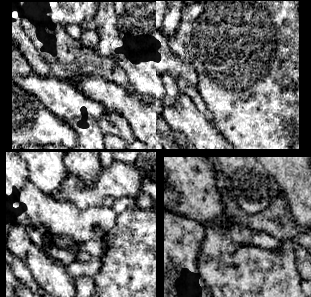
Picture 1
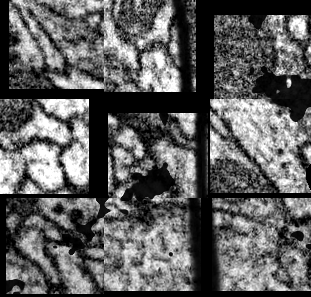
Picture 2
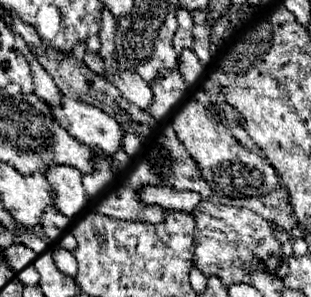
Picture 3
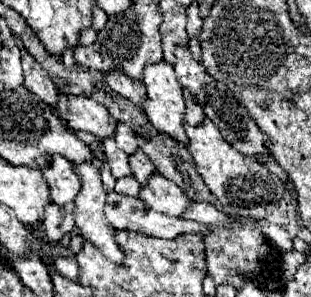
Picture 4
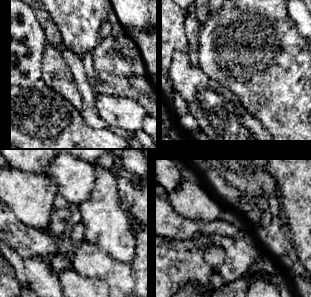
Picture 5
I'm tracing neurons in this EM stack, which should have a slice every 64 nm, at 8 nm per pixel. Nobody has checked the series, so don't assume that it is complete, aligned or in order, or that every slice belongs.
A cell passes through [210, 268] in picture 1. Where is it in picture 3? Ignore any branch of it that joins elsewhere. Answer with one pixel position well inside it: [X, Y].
[235, 244]

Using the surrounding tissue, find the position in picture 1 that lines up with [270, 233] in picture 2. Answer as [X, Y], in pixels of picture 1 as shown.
[290, 246]

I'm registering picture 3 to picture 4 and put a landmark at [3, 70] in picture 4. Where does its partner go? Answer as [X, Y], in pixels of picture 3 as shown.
[11, 78]

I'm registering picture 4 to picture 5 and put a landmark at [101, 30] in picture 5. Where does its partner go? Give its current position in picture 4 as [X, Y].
[85, 35]

